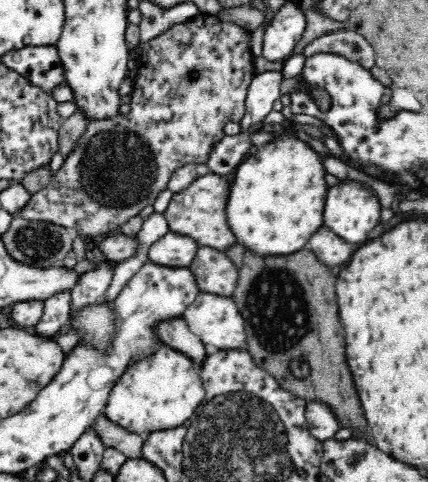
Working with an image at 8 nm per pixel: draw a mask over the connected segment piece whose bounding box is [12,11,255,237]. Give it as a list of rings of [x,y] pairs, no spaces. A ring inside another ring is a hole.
[[[199,11],[198,14],[191,16],[188,20],[174,23],[170,28],[162,30],[158,36],[149,40],[140,47],[140,54],[136,56],[136,68],[138,72],[133,84],[131,111],[127,115],[102,121],[101,123],[88,123],[85,133],[80,137],[76,150],[63,162],[63,165],[52,175],[50,184],[38,194],[34,194],[28,200],[28,203],[18,212],[12,214],[13,220],[26,220],[30,222],[46,222],[65,228],[74,228],[82,235],[96,236],[106,234],[121,228],[130,218],[136,217],[144,206],[153,204],[157,195],[167,189],[172,173],[178,166],[188,164],[188,162],[204,162],[208,160],[208,152],[212,144],[224,136],[224,125],[227,122],[240,122],[245,113],[245,100],[247,99],[247,90],[249,84],[254,78],[255,72],[252,66],[253,55],[250,51],[250,34],[246,29],[239,27],[238,24],[230,21],[220,20],[217,15]]]

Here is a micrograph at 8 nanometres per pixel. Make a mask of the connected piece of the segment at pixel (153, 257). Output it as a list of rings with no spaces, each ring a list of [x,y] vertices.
[[[168,231],[150,246],[147,263],[170,268],[186,268],[194,259],[200,246],[194,239]]]

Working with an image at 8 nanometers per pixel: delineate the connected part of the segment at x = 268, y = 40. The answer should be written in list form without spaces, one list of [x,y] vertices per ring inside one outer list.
[[[285,3],[266,26],[263,36],[262,56],[282,67],[295,54],[306,26],[305,13]]]

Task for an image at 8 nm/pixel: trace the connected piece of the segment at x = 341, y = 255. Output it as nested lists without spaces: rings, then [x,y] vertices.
[[[320,228],[307,245],[307,250],[314,252],[318,256],[320,263],[330,266],[340,266],[344,262],[348,262],[348,258],[352,258],[354,250],[350,248],[350,244],[344,244],[342,240],[338,240],[338,236],[334,236],[332,232],[328,232],[326,228]]]

